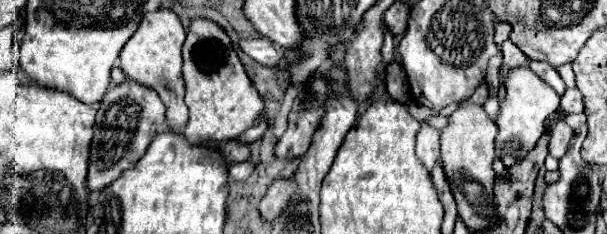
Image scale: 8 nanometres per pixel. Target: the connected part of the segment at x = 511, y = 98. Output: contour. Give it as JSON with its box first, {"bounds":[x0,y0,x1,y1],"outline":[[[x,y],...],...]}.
{"bounds":[496,65,560,159],"outline":[[[528,65],[512,67],[504,81],[504,89],[506,89],[506,97],[500,103],[500,111],[496,115],[496,125],[498,125],[496,145],[504,147],[506,151],[514,151],[514,155],[522,159],[526,153],[534,149],[536,141],[542,137],[546,119],[560,105],[560,95],[552,87],[548,87],[544,81],[540,81],[536,73],[528,69]]]}

